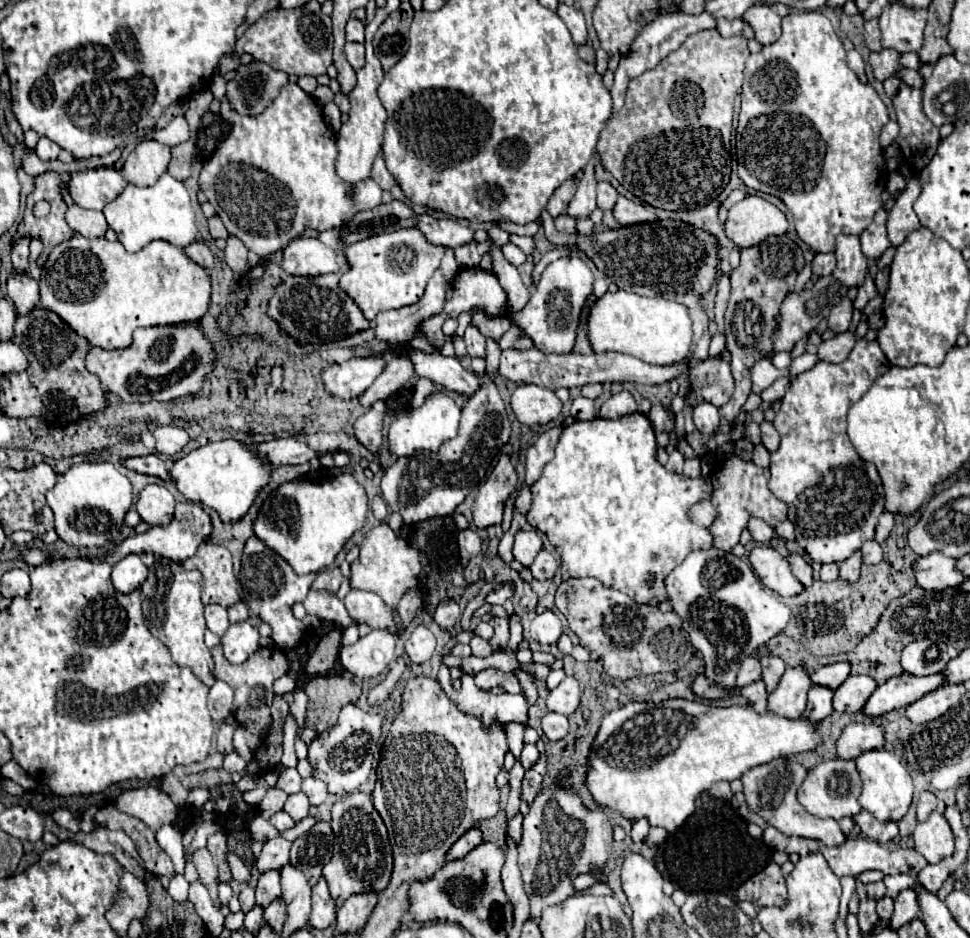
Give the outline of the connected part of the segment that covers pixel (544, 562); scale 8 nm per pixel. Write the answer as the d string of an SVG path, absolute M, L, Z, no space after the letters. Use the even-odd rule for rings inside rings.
M541 550L537 554L537 558L535 558L535 562L529 566L529 570L533 572L533 576L537 580L551 580L555 576L555 572L557 572L557 560L555 560L555 556L551 552Z

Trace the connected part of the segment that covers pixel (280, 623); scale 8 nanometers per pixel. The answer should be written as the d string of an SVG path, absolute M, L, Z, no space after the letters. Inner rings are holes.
M251 536L245 542L243 548L243 558L241 558L241 586L243 586L243 594L245 594L245 604L251 610L251 614L259 616L261 622L269 624L273 634L271 638L275 640L277 646L281 648L293 648L297 646L297 642L303 636L303 622L297 620L291 612L291 606L295 602L303 602L311 584L315 580L315 574L305 574L299 576L293 572L293 568L273 550L269 550L259 538Z

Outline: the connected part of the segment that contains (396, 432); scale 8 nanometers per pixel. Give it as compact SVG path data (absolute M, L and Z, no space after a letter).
M433 394L425 400L425 404L417 410L411 410L399 416L389 428L389 446L397 456L413 454L415 450L437 450L445 440L457 436L461 408L453 402L453 398L445 394Z

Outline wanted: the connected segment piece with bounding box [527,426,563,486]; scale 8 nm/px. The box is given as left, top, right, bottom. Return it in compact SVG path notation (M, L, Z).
M559 426L545 430L535 440L535 444L529 448L529 452L527 452L527 484L529 486L541 476L545 464L549 460L553 460L553 450L555 450L555 444L557 444L557 440L561 436L561 430L563 428L559 428Z

